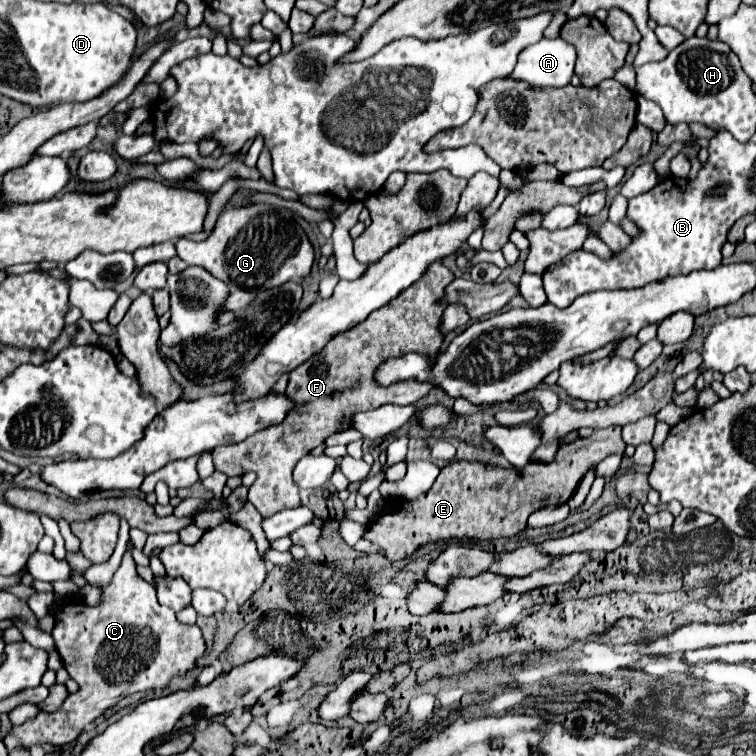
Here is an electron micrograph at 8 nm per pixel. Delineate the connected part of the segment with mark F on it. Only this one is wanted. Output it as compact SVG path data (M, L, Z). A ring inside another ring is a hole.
M443 262L431 264L431 268L427 268L427 272L423 274L423 280L417 280L415 284L411 284L411 288L405 288L397 296L397 300L391 300L391 304L371 312L371 316L367 316L367 320L359 322L355 328L333 336L327 342L327 346L323 348L323 352L319 352L311 360L303 362L299 368L295 368L289 374L289 384L287 384L285 394L291 396L291 400L297 404L297 408L293 412L289 412L287 418L281 424L271 426L267 430L261 430L261 432L253 434L251 438L243 440L241 444L215 448L213 450L215 470L219 470L227 476L241 476L243 472L249 472L249 470L257 472L257 480L253 482L253 486L249 490L249 502L259 510L261 516L273 516L279 510L299 506L301 504L299 502L299 488L293 484L291 472L293 472L295 464L301 460L301 456L305 456L315 446L323 444L327 436L349 428L351 416L357 410L359 412L373 410L373 408L379 408L383 404L399 404L399 406L413 404L431 390L431 388L427 388L427 384L419 384L419 382L399 382L399 384L393 384L389 388L381 388L373 382L373 370L381 362L385 362L387 358L403 356L405 352L419 352L419 354L429 354L429 356L435 356L439 352L439 346L443 342L443 334L441 334L439 326L441 326L443 310L447 308L447 304L443 304L441 298L443 298L447 284L451 284L453 278L455 278L453 272L447 266L443 266Z

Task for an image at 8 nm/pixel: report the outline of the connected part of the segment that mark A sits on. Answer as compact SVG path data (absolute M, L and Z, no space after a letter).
M543 38L533 46L527 46L517 60L511 74L513 80L527 82L535 88L567 86L573 76L575 48L563 38Z

